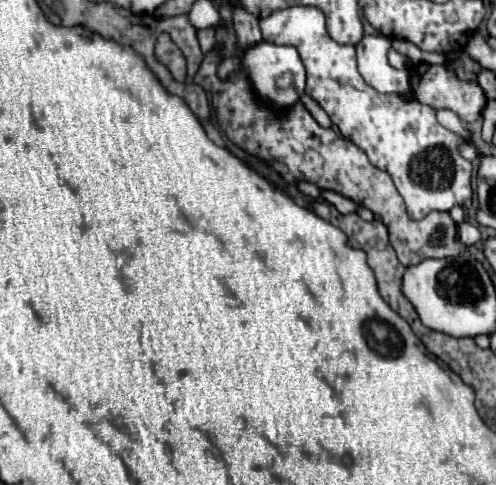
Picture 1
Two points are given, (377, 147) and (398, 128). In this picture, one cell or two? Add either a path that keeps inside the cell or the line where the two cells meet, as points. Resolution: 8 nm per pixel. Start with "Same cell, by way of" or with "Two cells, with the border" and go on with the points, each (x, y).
Same cell, by way of (384, 147), (387, 130)

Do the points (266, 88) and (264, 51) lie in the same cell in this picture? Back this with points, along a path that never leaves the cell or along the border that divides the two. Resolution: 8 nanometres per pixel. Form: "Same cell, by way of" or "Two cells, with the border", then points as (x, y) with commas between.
Same cell, by way of (262, 69)

